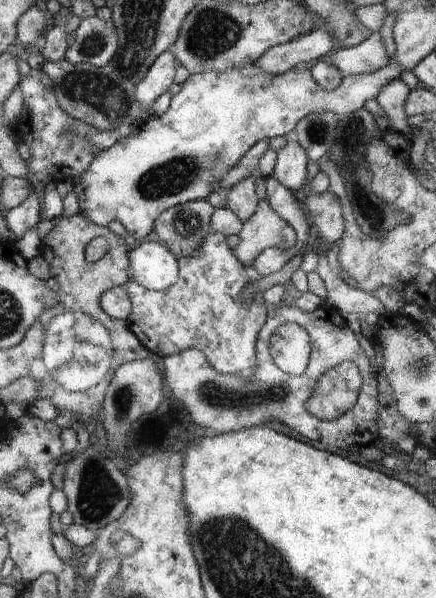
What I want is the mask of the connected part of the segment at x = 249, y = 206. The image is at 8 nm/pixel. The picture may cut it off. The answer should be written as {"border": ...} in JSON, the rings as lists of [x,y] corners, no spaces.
{"border":[[[255,173],[244,178],[226,194],[226,206],[243,224],[246,224],[256,214],[258,198],[255,188],[258,175],[259,173]]]}

